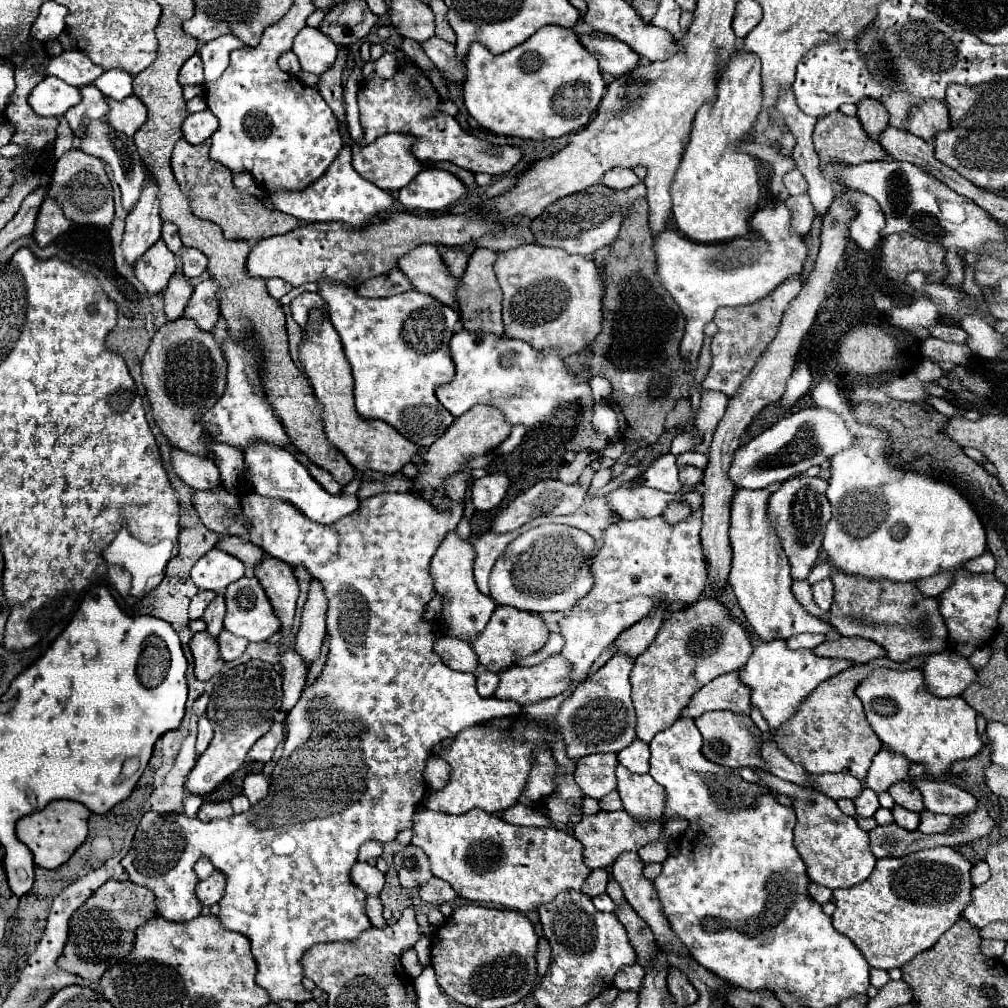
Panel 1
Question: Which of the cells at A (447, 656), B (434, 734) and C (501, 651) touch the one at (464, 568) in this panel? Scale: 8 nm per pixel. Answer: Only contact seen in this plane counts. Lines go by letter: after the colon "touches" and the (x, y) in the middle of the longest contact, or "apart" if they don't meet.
A: touches (457, 638)
B: touches (430, 561)
C: touches (485, 625)

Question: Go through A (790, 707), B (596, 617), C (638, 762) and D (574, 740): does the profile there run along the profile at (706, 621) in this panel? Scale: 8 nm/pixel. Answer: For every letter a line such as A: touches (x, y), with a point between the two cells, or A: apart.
A: touches (747, 659)
B: touches (692, 602)
C: touches (642, 739)
D: touches (631, 698)

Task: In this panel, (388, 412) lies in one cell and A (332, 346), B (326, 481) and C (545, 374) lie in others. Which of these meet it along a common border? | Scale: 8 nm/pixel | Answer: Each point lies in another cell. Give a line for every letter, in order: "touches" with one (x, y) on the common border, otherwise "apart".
A: touches (353, 389)
B: apart
C: touches (451, 379)

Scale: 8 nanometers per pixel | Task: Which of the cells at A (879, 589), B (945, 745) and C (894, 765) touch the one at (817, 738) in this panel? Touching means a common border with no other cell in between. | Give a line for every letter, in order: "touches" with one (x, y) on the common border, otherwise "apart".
A: touches (906, 660)
B: touches (861, 701)
C: touches (871, 763)

